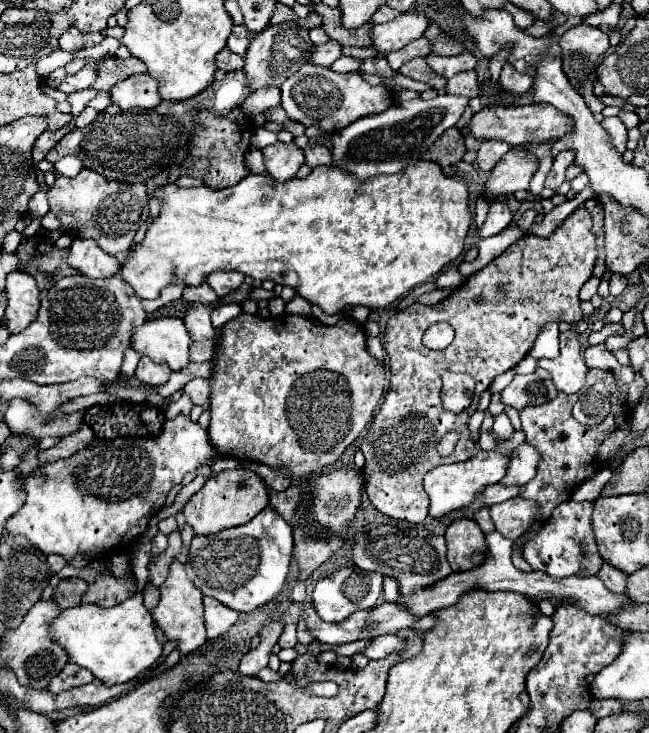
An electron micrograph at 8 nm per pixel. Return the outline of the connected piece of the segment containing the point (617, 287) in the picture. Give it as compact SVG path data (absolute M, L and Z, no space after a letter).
M613 273L613 277L609 279L609 293L613 295L613 297L619 297L625 289L627 289L627 277L625 275L621 275L621 273Z

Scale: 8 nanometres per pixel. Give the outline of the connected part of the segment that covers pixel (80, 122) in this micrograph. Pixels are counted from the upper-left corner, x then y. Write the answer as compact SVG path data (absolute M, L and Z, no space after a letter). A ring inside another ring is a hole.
M85 107L85 109L75 117L75 125L77 125L77 127L87 127L95 117L97 117L97 111L91 109L91 107Z

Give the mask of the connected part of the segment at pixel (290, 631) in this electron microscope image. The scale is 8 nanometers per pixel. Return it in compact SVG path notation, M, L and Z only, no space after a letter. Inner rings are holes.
M285 625L281 637L279 637L279 647L295 647L297 645L297 637L295 637L297 627L295 625Z

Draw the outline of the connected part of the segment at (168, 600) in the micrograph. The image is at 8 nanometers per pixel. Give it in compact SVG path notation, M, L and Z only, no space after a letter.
M173 561L169 567L169 577L167 581L159 587L161 591L161 601L153 609L153 619L155 623L165 631L165 637L169 641L179 641L179 651L181 653L193 653L199 649L205 641L205 619L203 619L203 593L189 581L185 573L185 565L179 561Z

